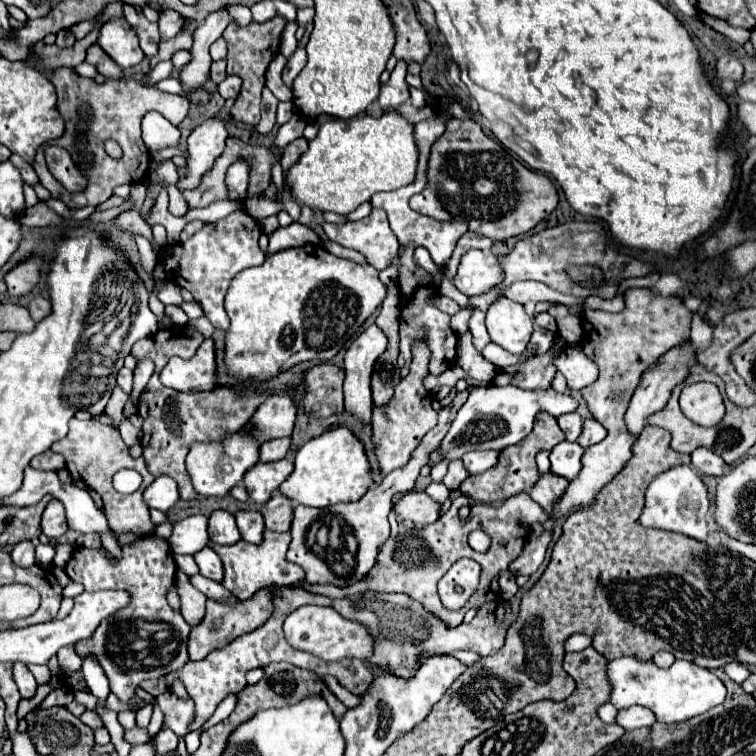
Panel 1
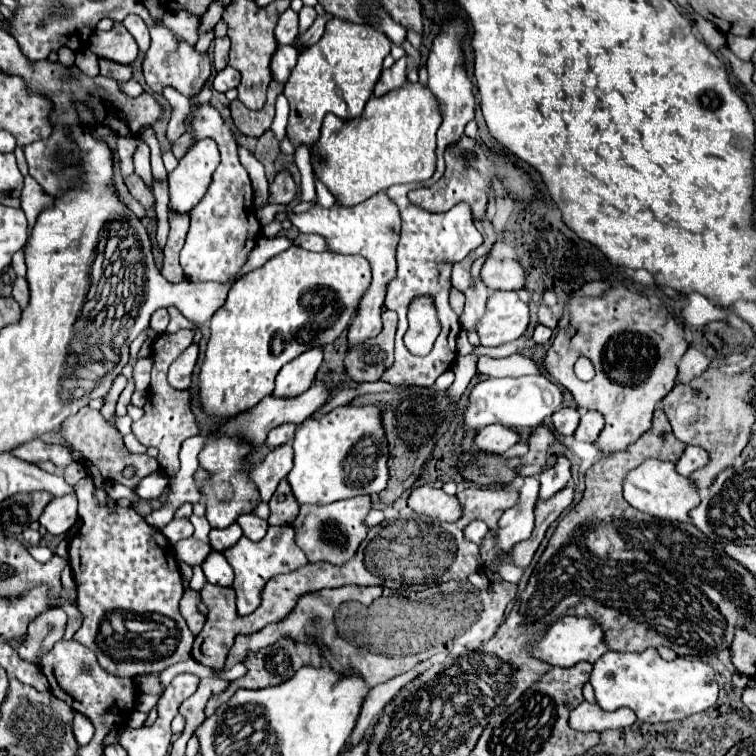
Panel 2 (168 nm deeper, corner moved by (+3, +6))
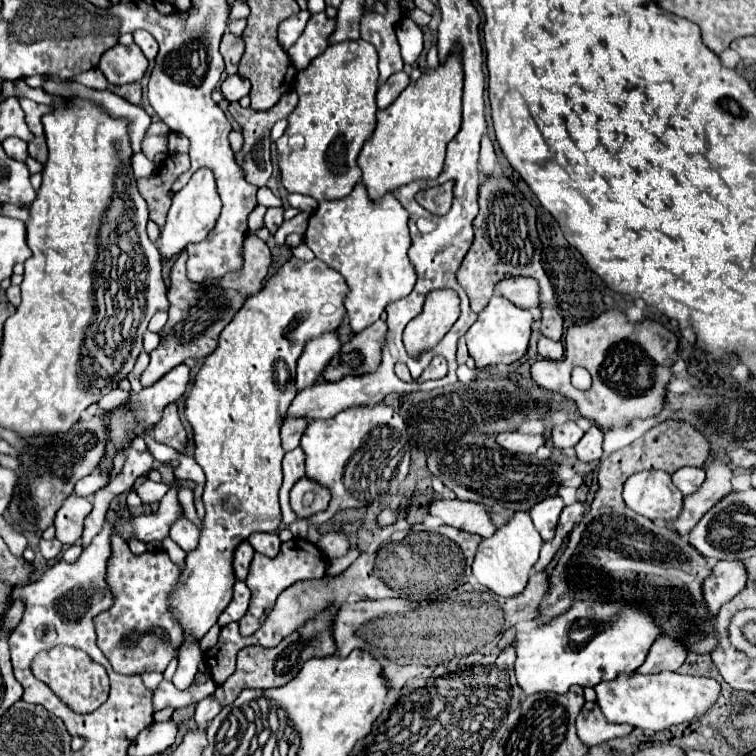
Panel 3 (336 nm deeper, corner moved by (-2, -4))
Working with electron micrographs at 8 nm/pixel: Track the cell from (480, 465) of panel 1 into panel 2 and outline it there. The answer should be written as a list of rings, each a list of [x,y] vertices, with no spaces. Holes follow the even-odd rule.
[[[498,424],[486,426],[486,428],[478,430],[478,434],[474,436],[474,444],[484,454],[504,454],[516,442],[518,442],[518,434],[512,428],[508,430],[508,428],[498,426]]]

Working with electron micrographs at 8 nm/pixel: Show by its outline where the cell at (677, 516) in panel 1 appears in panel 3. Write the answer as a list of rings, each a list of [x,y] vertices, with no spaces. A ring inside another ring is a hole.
[[[643,470],[625,482],[625,504],[653,522],[675,520],[681,512],[683,494],[663,470]]]

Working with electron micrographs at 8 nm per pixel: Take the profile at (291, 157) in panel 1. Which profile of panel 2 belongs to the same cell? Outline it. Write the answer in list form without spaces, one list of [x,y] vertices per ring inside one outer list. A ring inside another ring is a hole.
[[[288,170],[276,174],[274,182],[270,184],[270,204],[290,204],[298,194],[298,186]]]

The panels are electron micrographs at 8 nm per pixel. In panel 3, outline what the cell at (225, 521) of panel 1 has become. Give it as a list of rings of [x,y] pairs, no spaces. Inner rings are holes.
[[[243,542],[239,544],[239,548],[235,550],[235,560],[233,560],[233,566],[235,566],[235,574],[237,574],[237,580],[245,580],[247,574],[249,574],[249,564],[253,560],[253,546],[249,542]]]

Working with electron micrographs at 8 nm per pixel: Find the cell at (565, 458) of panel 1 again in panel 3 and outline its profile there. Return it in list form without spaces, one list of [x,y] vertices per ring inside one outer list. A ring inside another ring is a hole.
[[[551,496],[545,498],[543,502],[535,504],[535,508],[529,510],[529,516],[537,528],[537,532],[541,534],[543,542],[551,540],[551,536],[555,536],[555,528],[557,528],[557,518],[563,510],[563,500],[561,496]]]

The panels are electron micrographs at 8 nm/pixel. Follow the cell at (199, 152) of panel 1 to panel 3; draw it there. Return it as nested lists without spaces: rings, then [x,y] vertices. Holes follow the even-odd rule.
[[[207,168],[197,170],[185,188],[181,188],[177,194],[173,194],[173,204],[167,212],[167,224],[161,228],[161,238],[157,242],[159,254],[163,262],[175,258],[179,252],[185,250],[187,244],[195,244],[199,240],[205,240],[211,228],[215,226],[215,220],[221,212],[221,200],[215,188],[213,172]]]

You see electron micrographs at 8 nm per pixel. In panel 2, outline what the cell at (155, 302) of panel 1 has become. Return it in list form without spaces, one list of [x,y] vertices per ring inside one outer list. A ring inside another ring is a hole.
[[[153,178],[153,194],[155,196],[154,208],[157,214],[156,249],[161,252],[166,244],[170,229],[168,222],[168,178],[161,181]]]

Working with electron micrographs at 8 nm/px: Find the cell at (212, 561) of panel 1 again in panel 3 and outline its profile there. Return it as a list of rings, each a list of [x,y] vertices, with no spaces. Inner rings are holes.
[[[237,580],[237,582],[235,582],[233,600],[231,600],[231,604],[223,610],[223,614],[221,614],[219,620],[217,620],[219,628],[223,628],[223,626],[227,626],[227,624],[231,624],[231,622],[241,620],[243,614],[247,612],[247,608],[249,608],[249,598],[251,598],[251,592],[249,592],[247,584],[241,582],[241,580]]]

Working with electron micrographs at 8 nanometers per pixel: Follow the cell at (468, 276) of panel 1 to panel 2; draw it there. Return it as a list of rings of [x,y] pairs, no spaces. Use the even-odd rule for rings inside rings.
[[[486,258],[480,270],[482,282],[490,290],[520,290],[524,286],[524,270],[516,260]]]

